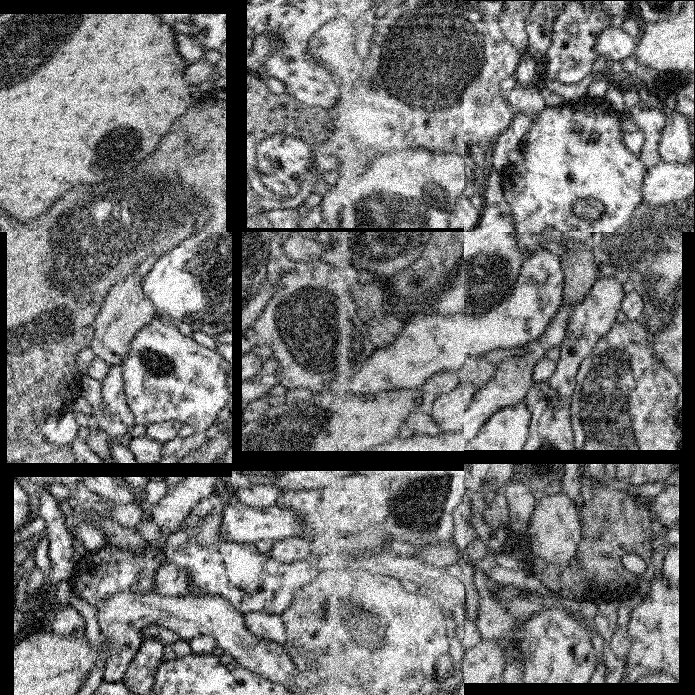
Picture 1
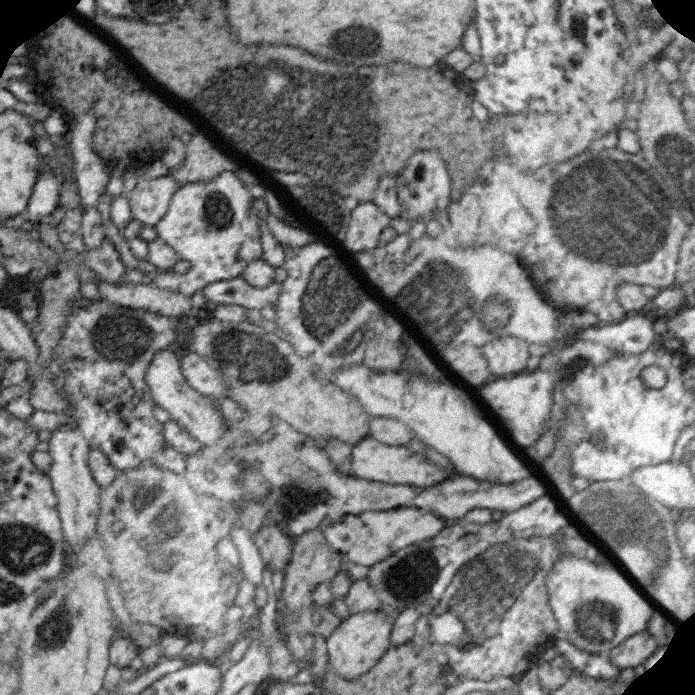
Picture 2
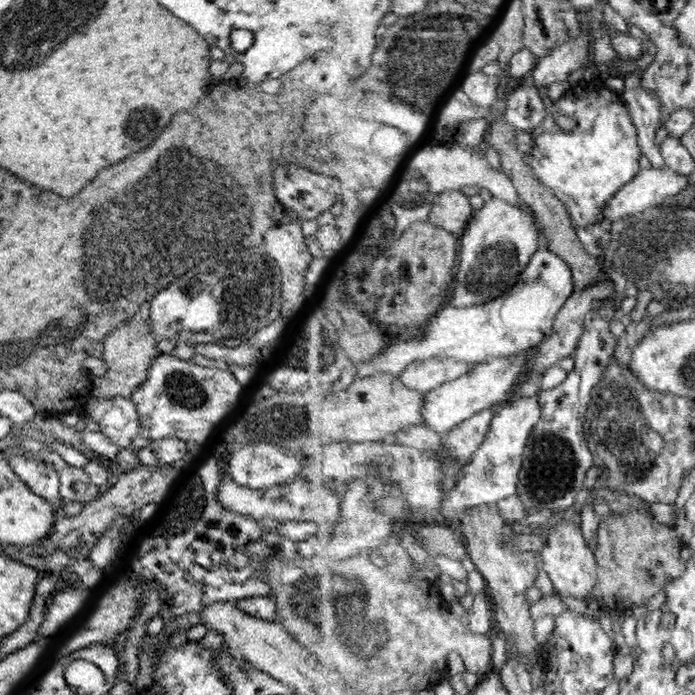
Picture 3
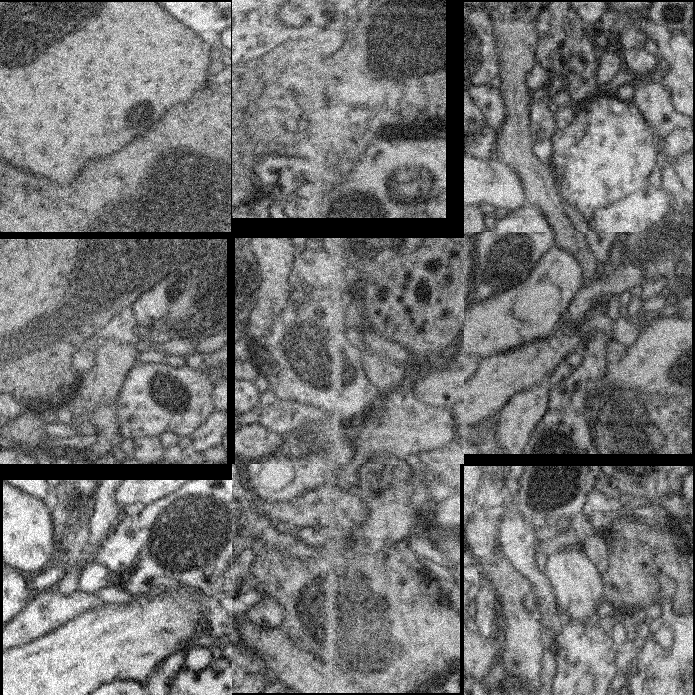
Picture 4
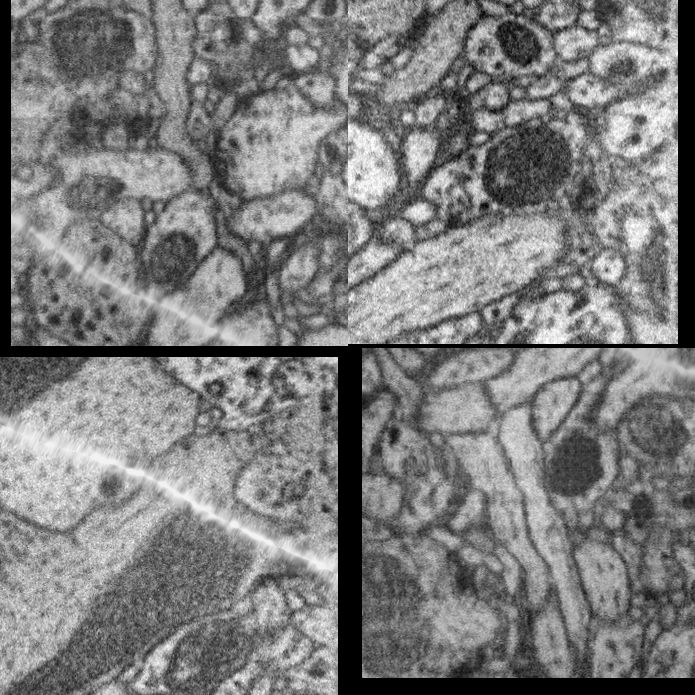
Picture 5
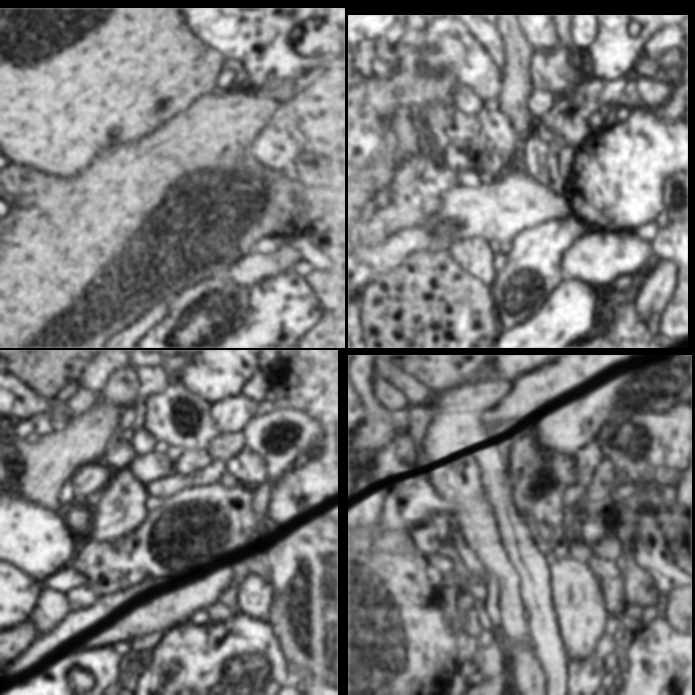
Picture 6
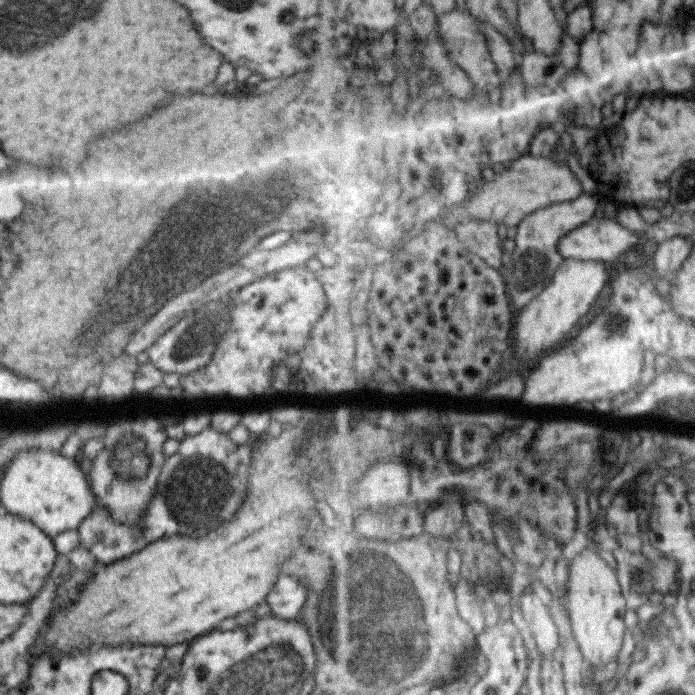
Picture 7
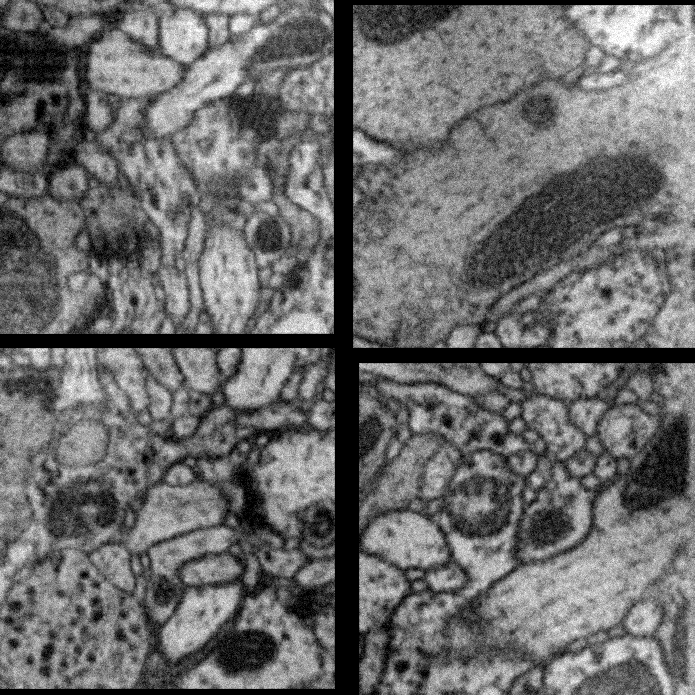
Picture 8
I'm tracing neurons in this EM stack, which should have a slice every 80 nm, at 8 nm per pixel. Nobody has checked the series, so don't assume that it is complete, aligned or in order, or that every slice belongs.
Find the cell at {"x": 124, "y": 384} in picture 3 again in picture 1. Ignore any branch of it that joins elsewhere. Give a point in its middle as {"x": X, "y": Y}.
{"x": 125, "y": 311}

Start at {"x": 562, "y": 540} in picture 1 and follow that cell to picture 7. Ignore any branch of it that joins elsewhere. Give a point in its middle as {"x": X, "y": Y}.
{"x": 598, "y": 605}

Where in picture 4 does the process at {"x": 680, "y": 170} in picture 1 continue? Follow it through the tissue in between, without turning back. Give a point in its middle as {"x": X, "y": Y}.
{"x": 629, "y": 220}

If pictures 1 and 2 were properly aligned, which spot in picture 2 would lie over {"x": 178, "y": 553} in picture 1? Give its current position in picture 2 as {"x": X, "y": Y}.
{"x": 87, "y": 339}

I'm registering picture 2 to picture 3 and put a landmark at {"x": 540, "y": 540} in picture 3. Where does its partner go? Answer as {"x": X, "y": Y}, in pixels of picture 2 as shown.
{"x": 347, "y": 619}

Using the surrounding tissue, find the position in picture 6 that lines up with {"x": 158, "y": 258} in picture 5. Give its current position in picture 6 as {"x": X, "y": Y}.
{"x": 505, "y": 296}

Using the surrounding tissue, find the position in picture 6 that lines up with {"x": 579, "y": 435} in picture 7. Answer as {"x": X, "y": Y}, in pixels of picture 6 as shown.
{"x": 560, "y": 457}

